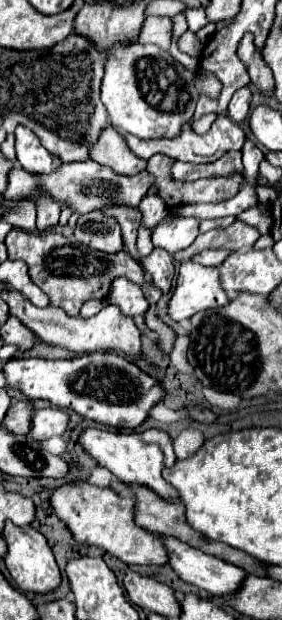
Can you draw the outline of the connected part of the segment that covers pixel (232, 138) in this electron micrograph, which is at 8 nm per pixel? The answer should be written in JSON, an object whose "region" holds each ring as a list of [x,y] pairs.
{"region":[[[217,116],[217,120],[211,124],[209,132],[205,134],[195,134],[191,130],[191,124],[183,124],[179,136],[175,136],[175,140],[167,140],[167,138],[159,138],[159,140],[141,140],[135,136],[127,136],[123,134],[127,146],[131,148],[131,152],[143,160],[149,160],[153,154],[165,154],[171,156],[175,160],[183,160],[183,162],[193,162],[193,164],[207,164],[207,162],[215,162],[223,152],[227,150],[241,150],[243,142],[245,142],[245,132],[235,126],[227,116]]]}

